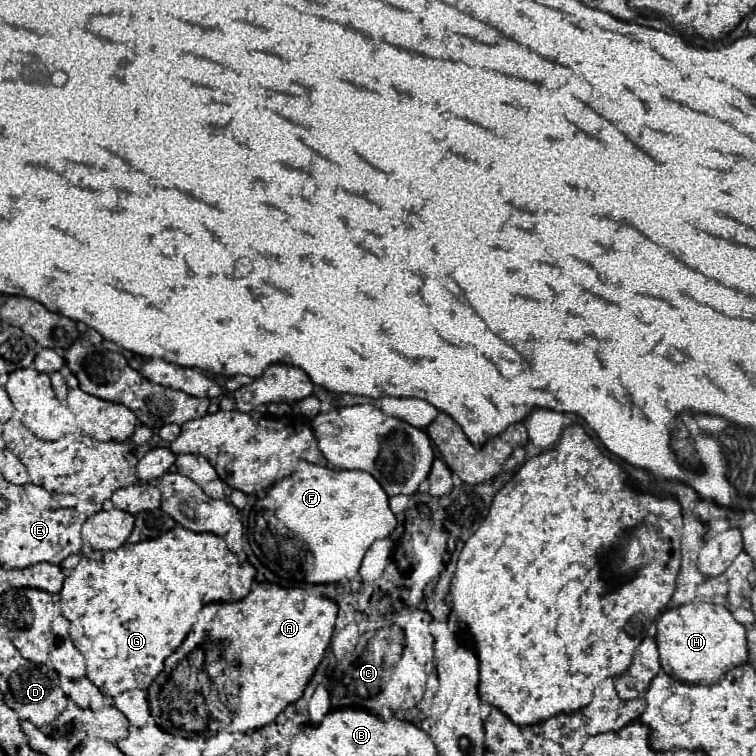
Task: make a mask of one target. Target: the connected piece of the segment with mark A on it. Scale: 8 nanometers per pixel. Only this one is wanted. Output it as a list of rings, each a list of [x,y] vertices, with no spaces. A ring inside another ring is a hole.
[[[255,584],[251,594],[241,602],[223,602],[223,604],[207,604],[197,616],[197,622],[187,632],[187,638],[181,646],[165,660],[161,674],[147,688],[147,702],[153,720],[169,730],[171,734],[179,734],[183,738],[207,738],[215,732],[251,732],[271,724],[277,714],[297,702],[313,676],[315,668],[325,656],[325,650],[331,642],[333,628],[337,618],[337,602],[325,598],[321,594],[309,594],[303,588],[281,588],[269,584]],[[243,640],[243,644],[235,644]],[[177,716],[193,716],[193,724],[173,722]],[[219,722],[219,730],[211,728]]]

